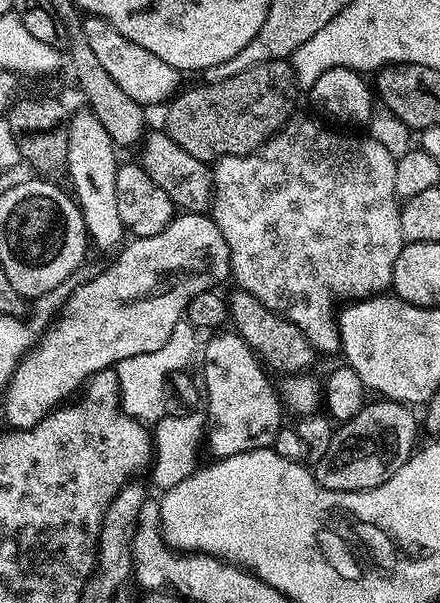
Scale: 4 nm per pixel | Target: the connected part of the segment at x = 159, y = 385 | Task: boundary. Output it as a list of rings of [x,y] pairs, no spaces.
[[[180,320],[160,351],[134,355],[129,359],[122,360],[117,365],[115,373],[118,377],[118,382],[121,383],[122,409],[130,417],[141,421],[142,424],[154,425],[165,416],[166,383],[172,374],[183,372],[193,357],[195,360],[200,347],[200,341],[198,345],[197,336],[199,337],[198,331],[190,321]]]

